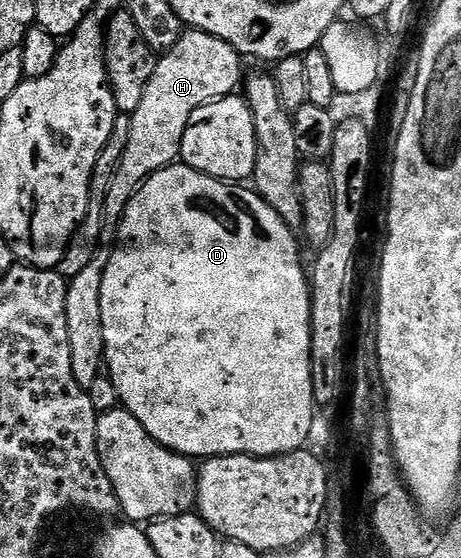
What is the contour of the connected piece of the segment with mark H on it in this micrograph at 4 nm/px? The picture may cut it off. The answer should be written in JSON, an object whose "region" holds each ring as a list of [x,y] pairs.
{"region":[[[190,28],[184,29],[177,44],[173,44],[173,48],[156,61],[145,96],[141,96],[141,104],[137,104],[131,114],[129,144],[125,144],[125,152],[105,196],[104,247],[114,247],[125,208],[145,180],[153,177],[158,170],[180,161],[181,140],[185,136],[185,128],[189,128],[189,116],[193,116],[197,108],[216,102],[218,98],[227,98],[240,89],[245,78],[243,65],[244,59],[232,46],[225,44],[225,40],[217,40],[217,36],[209,36],[209,32]]]}

